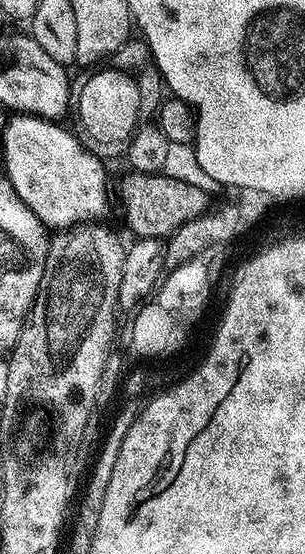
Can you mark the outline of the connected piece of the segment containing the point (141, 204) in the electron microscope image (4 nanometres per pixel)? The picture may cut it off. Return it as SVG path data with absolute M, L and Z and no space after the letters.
M131 170L129 174L122 179L122 211L135 236L143 239L169 237L173 231L180 229L180 225L206 214L208 210L208 192L196 185L188 185L188 181L136 170Z

